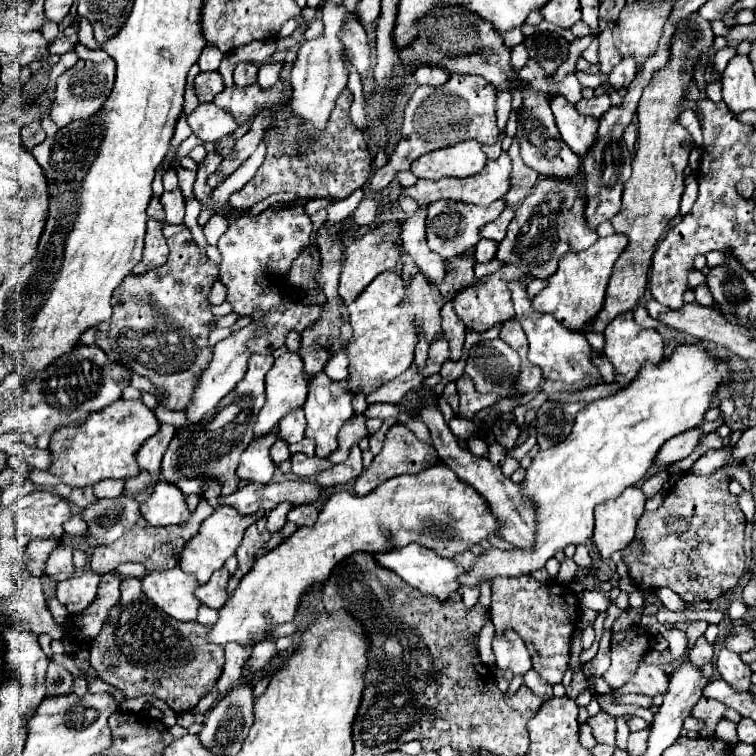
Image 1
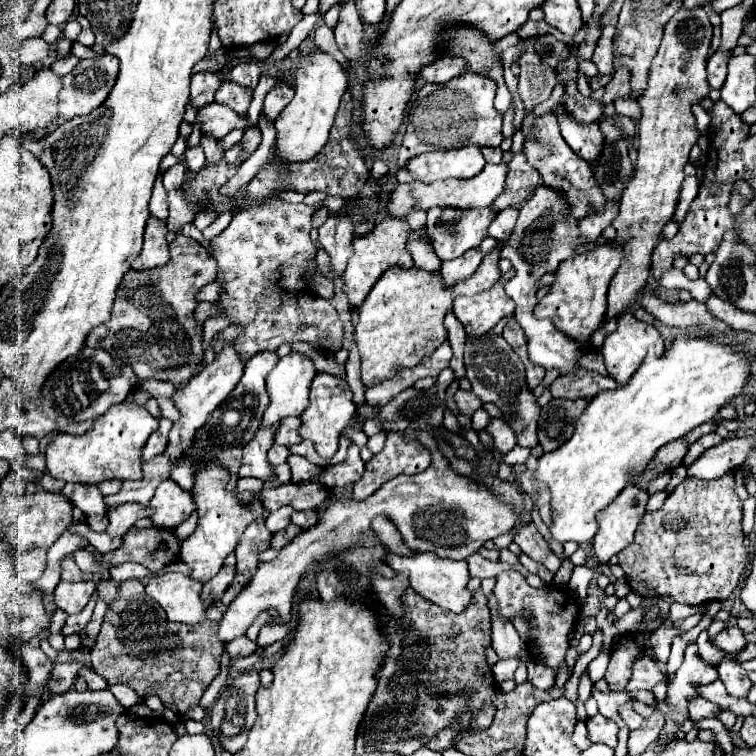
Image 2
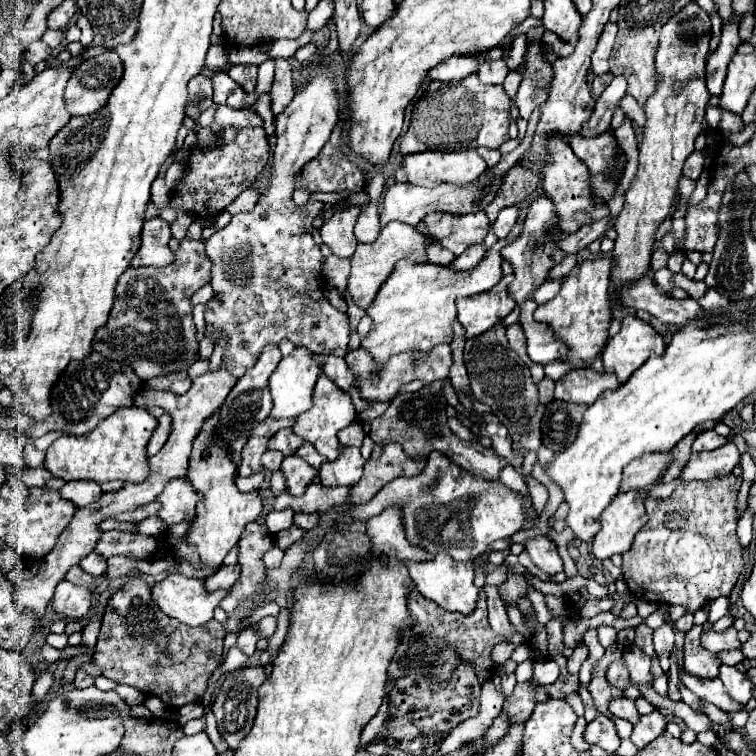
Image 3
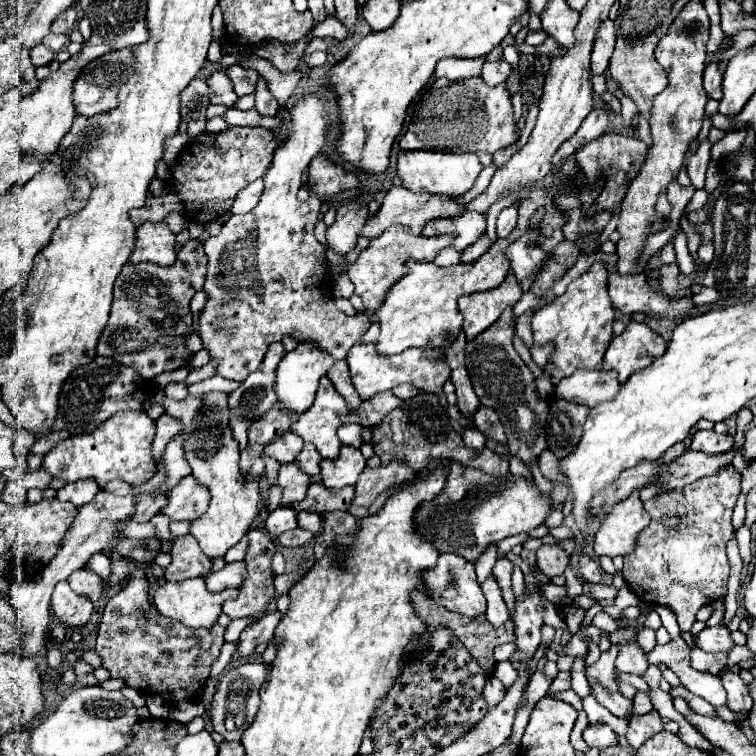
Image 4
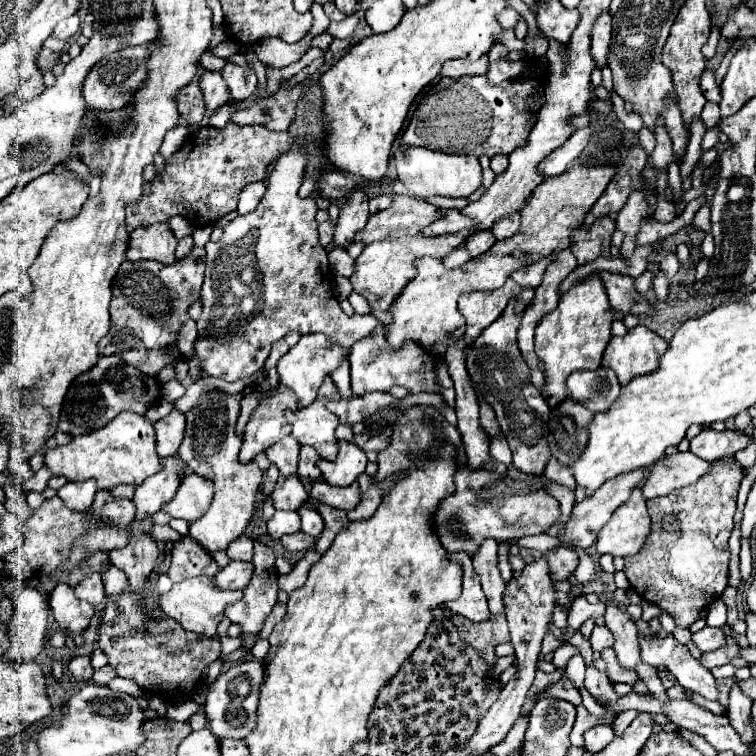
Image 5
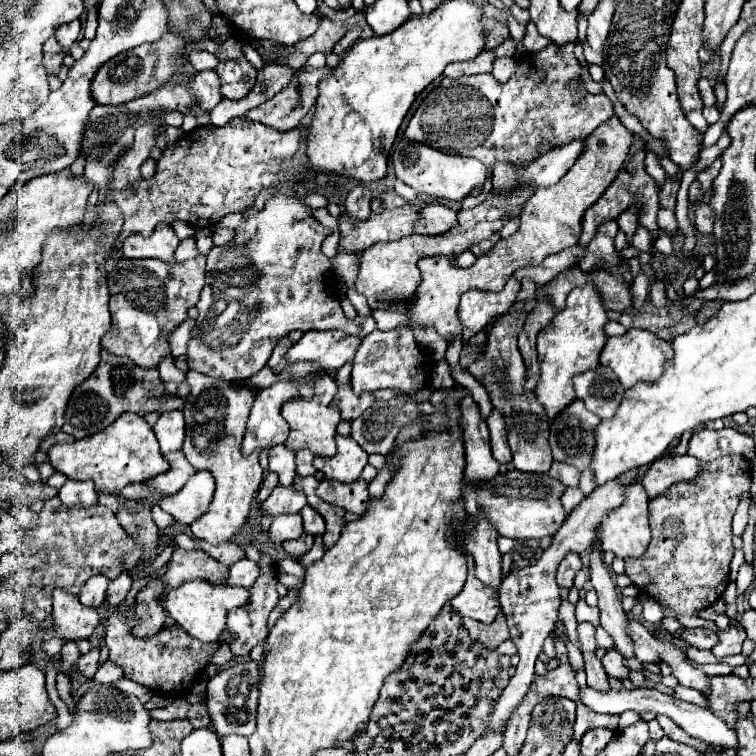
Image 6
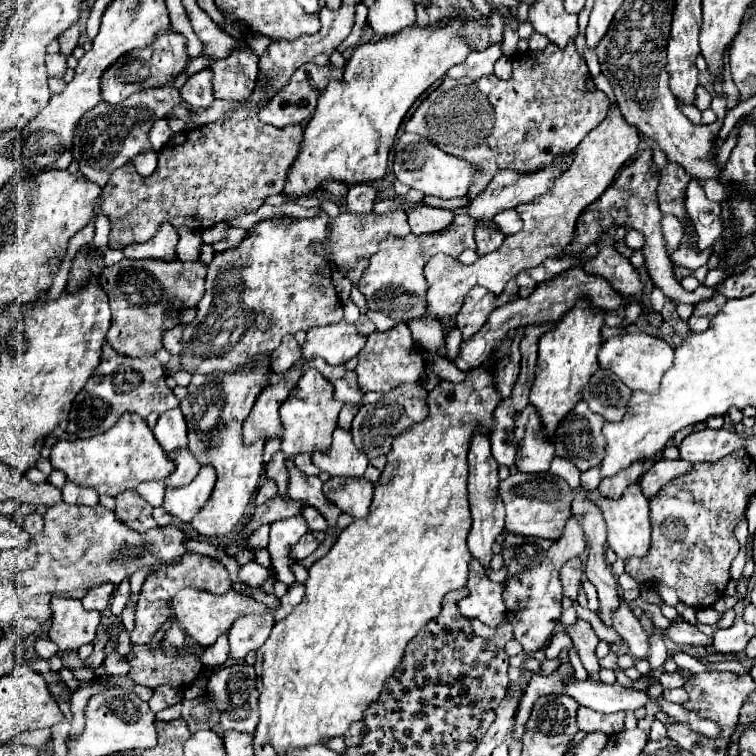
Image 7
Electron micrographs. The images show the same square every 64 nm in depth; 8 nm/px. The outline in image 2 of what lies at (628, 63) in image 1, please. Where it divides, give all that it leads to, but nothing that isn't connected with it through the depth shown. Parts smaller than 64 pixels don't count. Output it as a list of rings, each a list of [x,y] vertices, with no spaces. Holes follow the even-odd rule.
[[[618,68],[610,80],[610,84],[604,88],[604,96],[600,98],[600,104],[604,108],[602,118],[612,116],[614,110],[614,100],[620,96],[628,96],[630,92],[630,82],[628,82],[628,72],[624,72],[624,68]]]

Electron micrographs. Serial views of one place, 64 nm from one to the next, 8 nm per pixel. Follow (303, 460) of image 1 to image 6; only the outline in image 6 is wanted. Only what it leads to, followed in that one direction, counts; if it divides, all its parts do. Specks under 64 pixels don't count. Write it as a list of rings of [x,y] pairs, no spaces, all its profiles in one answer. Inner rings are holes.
[[[276,486],[274,492],[260,504],[260,514],[280,516],[280,514],[298,514],[306,506],[306,496],[296,492],[292,486],[280,488]]]

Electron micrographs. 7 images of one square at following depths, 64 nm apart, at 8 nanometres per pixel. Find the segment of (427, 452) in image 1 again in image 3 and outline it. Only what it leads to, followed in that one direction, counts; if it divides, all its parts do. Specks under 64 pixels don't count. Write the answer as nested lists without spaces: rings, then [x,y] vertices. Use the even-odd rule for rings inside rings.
[[[388,444],[378,462],[366,462],[360,482],[352,486],[350,504],[364,504],[372,500],[384,484],[392,482],[398,476],[416,476],[424,468],[424,464],[424,460],[408,460],[404,452],[396,448],[396,444]]]

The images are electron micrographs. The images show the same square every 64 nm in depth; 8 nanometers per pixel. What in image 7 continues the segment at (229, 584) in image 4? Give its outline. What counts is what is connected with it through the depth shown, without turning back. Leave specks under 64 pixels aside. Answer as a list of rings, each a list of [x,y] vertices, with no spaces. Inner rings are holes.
[[[248,562],[248,564],[244,564],[242,570],[240,570],[240,580],[246,582],[248,586],[260,586],[260,584],[264,584],[270,576],[272,576],[270,570],[264,568],[264,566],[260,566],[260,564],[256,564],[256,562]]]

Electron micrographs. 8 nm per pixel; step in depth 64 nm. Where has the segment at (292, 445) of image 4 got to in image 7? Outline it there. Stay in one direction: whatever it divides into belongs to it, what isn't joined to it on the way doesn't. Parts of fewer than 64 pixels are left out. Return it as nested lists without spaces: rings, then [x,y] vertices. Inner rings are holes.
[[[278,452],[272,456],[272,460],[266,464],[266,478],[274,480],[278,486],[278,494],[284,496],[286,494],[286,486],[288,486],[288,468],[284,468],[284,452]]]

